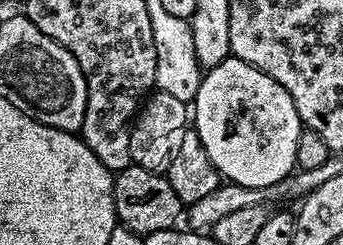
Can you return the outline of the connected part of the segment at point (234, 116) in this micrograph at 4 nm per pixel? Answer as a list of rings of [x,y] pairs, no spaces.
[[[229,56],[201,76],[194,100],[194,128],[210,155],[210,163],[220,172],[221,178],[242,187],[270,187],[296,169],[298,135],[302,122],[294,107],[294,99],[270,75],[250,63]]]

